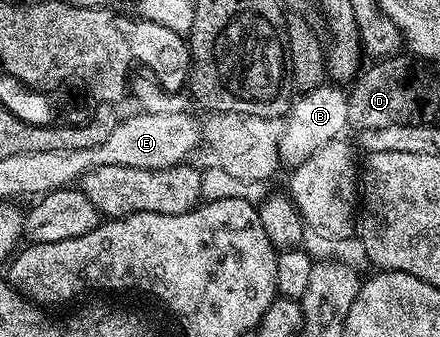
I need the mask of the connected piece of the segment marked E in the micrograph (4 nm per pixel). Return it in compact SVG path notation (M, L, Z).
M166 110L161 113L139 112L137 116L125 117L120 121L115 130L108 136L103 144L91 148L91 160L89 172L103 166L127 166L141 167L144 170L166 170L186 163L191 152L202 143L201 123L198 117L193 118L185 112L173 112Z

